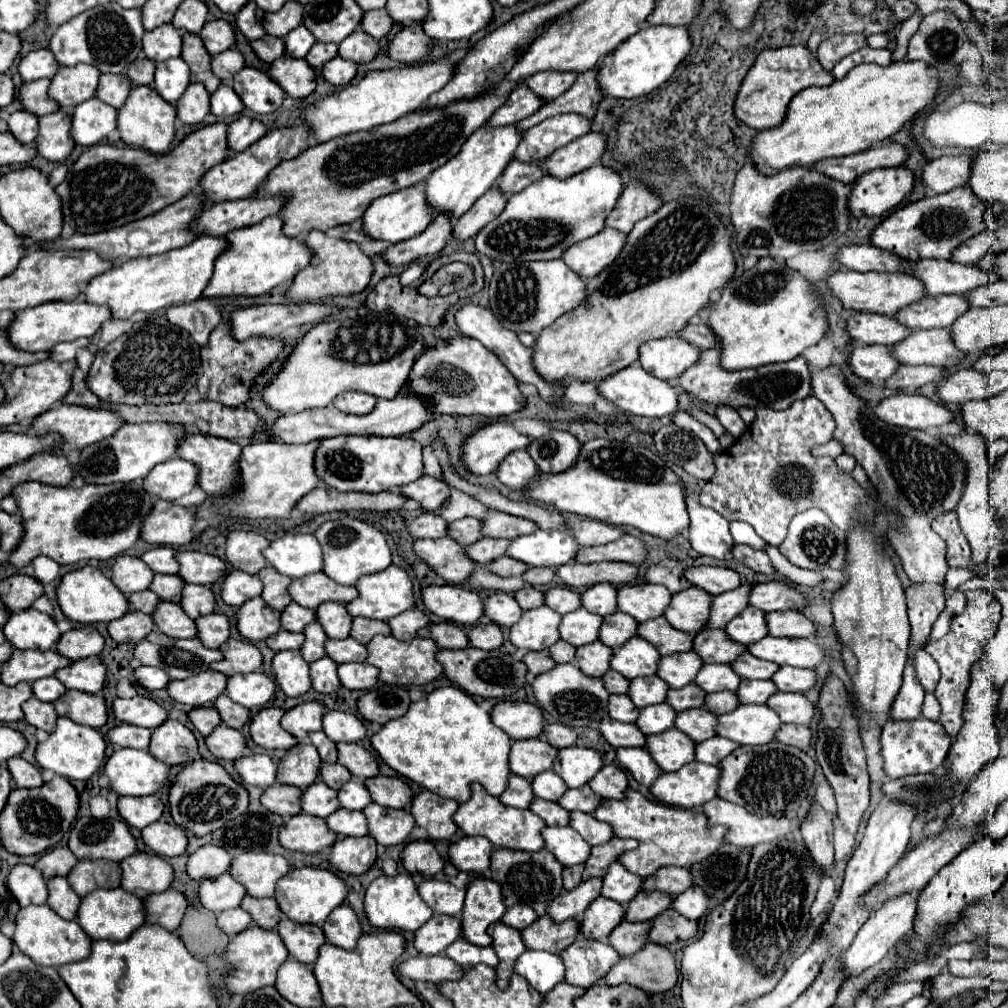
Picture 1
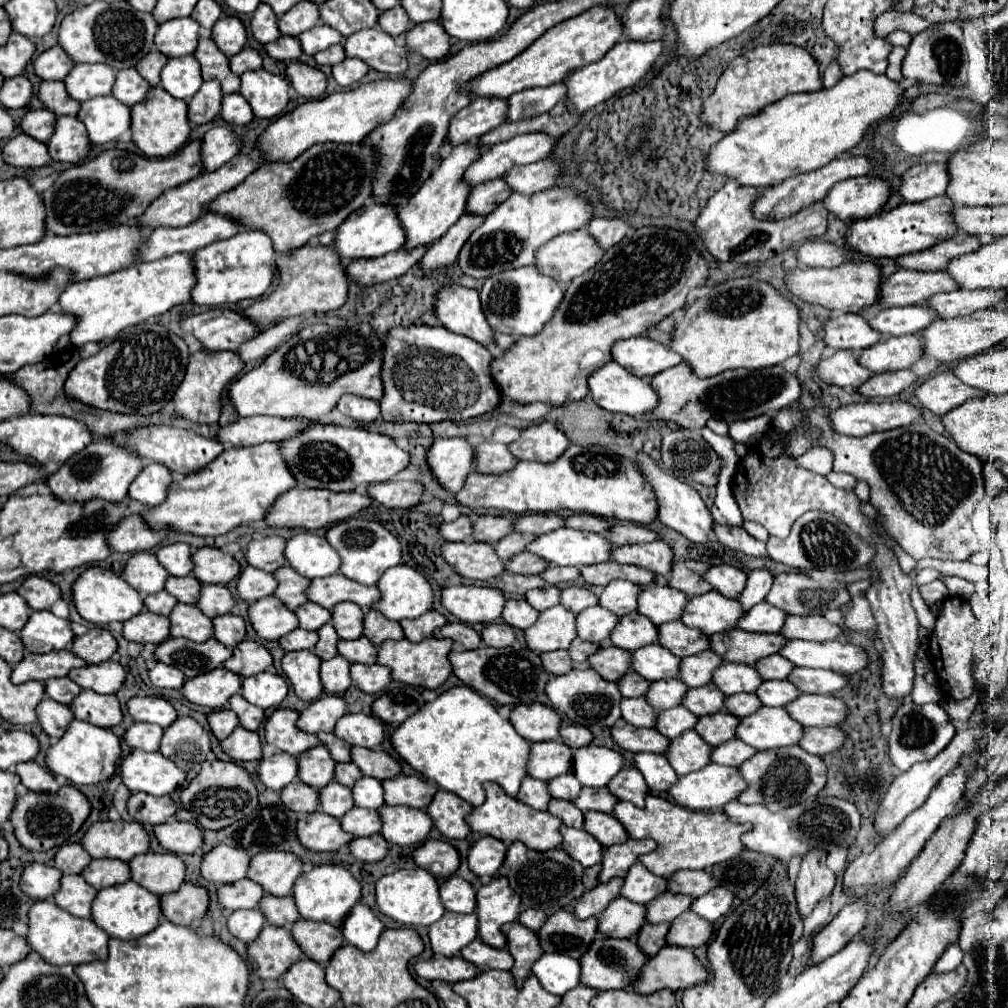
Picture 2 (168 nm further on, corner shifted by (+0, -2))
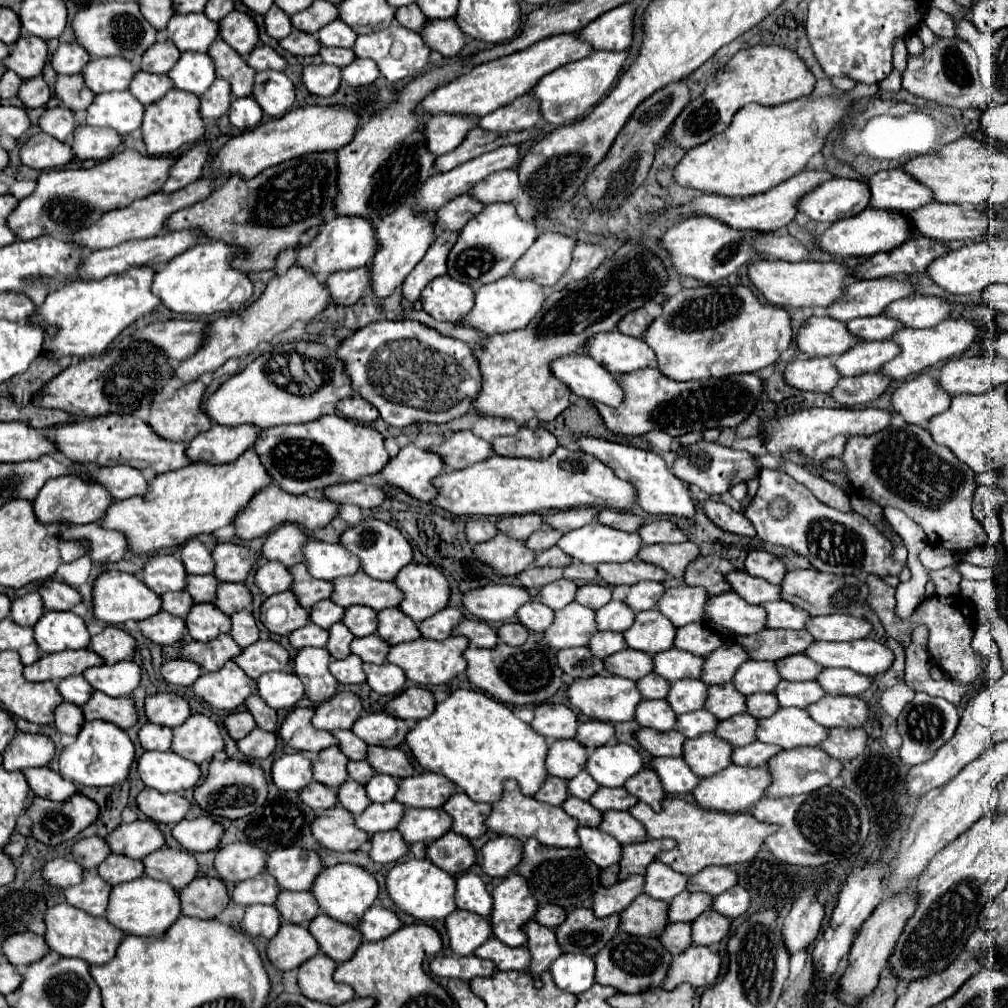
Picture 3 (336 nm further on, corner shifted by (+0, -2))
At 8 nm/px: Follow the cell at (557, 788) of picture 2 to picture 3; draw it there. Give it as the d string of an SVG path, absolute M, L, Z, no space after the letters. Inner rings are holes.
M582 770L576 778L568 780L568 792L570 792L572 796L582 798L582 800L588 800L598 788L600 788L600 784L596 784L594 778L592 778L586 770Z

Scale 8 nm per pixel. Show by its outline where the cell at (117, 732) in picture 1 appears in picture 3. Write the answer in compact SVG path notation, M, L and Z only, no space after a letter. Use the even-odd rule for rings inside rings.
M148 722L140 728L138 736L144 750L170 750L172 746L172 730L168 726Z

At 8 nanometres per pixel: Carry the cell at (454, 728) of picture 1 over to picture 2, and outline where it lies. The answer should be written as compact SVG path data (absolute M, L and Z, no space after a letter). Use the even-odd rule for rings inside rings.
M454 686L442 692L436 700L426 702L416 714L412 714L398 728L394 728L390 740L398 756L404 762L408 762L416 772L436 782L442 790L448 790L464 798L466 802L472 802L472 806L480 806L484 802L484 790L482 790L484 782L496 782L504 788L508 796L516 796L520 790L520 780L526 776L530 742L518 736L512 724L506 718L498 716L492 704L468 686Z

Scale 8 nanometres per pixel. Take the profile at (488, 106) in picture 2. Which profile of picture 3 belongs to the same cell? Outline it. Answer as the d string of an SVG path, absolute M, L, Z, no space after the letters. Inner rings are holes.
M452 114L432 116L424 122L426 148L436 156L450 152L464 140L464 134L476 126L478 122L468 122L468 118L452 118Z

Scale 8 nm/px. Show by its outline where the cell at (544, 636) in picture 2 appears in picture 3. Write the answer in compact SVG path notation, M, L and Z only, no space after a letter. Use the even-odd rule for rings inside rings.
M578 602L568 604L566 608L556 612L556 622L544 632L544 638L552 650L572 648L572 646L588 646L596 628L596 612Z

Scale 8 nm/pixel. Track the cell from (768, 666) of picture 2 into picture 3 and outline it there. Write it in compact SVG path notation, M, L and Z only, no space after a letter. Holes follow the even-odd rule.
M796 654L796 656L782 658L780 662L776 662L776 666L778 666L780 676L784 680L794 680L794 682L814 680L824 670L824 666L820 666L818 662L810 660L806 654Z

